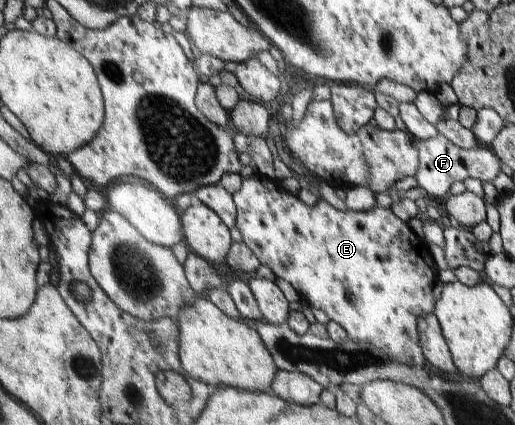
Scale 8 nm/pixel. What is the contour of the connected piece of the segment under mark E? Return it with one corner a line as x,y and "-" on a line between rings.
245,173
245,179
239,192
234,194
234,201
238,208
237,227
242,234
242,240
251,247
251,250
260,258
263,265
269,267
275,276
288,281
299,294
300,300
309,306
321,309
331,321
338,322
348,334
348,338
358,343
369,343
379,349
383,354
388,354
395,361
406,362
425,367
428,360
423,352
422,340
418,329
418,322
426,315
436,314
438,301
433,296
433,286
437,282
439,269
437,264
433,263
433,256
429,250
429,243
419,238
407,221
401,220
393,210
382,208
381,206
364,211
354,211
349,208
337,210
331,206
327,200
319,199
313,206
308,206
301,202
297,195
290,194
280,186
276,179
269,179
263,175
254,173

